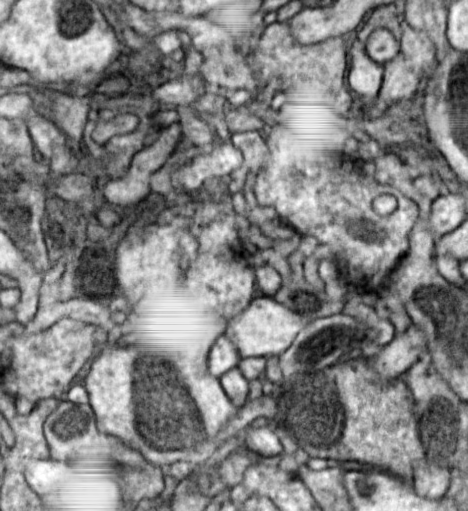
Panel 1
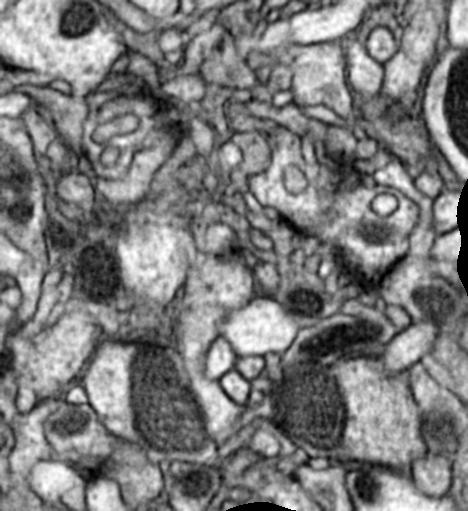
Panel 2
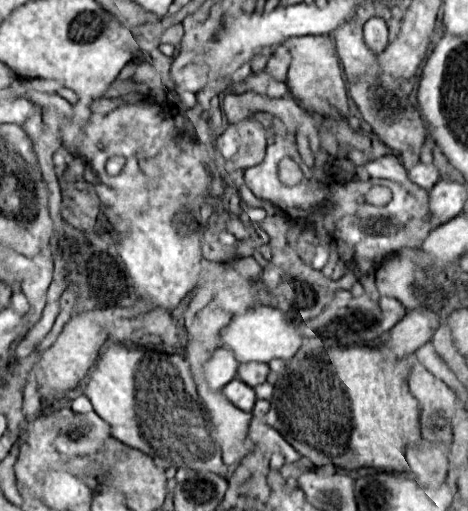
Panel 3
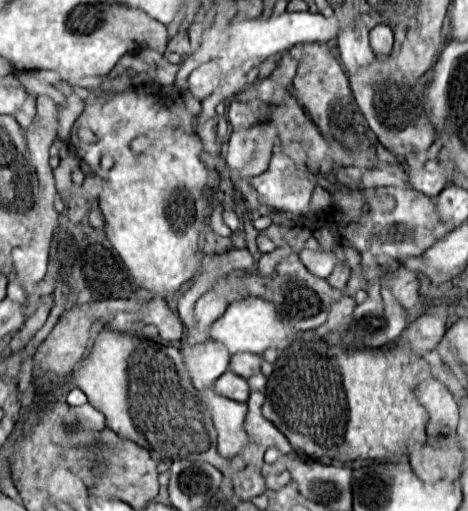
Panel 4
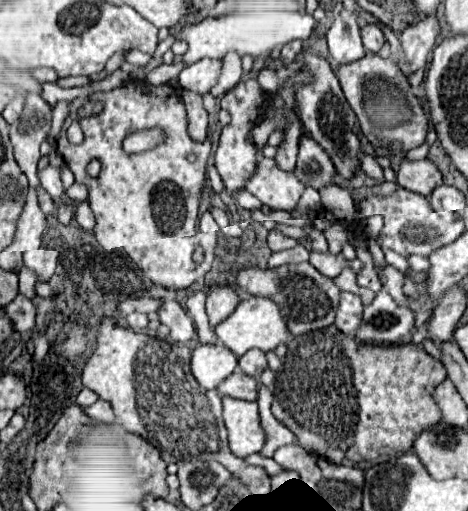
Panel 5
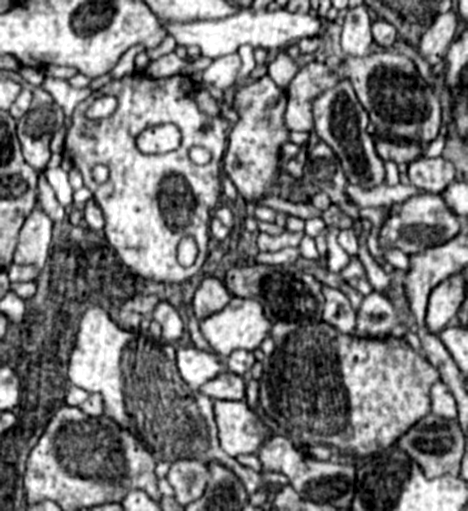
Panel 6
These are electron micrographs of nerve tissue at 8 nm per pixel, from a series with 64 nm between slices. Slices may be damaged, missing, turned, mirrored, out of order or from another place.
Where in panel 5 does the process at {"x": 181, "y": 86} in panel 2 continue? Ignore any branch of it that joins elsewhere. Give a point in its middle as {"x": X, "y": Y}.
{"x": 201, "y": 77}

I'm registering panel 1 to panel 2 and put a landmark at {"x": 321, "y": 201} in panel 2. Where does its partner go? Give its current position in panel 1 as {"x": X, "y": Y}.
{"x": 321, "y": 201}

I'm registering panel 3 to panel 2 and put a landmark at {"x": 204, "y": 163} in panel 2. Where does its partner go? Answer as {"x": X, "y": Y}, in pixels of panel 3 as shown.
{"x": 209, "y": 171}

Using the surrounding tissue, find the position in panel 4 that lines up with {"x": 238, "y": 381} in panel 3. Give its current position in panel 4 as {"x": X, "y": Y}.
{"x": 233, "y": 373}

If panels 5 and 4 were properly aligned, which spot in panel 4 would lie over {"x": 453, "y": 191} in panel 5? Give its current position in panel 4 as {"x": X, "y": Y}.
{"x": 463, "y": 191}

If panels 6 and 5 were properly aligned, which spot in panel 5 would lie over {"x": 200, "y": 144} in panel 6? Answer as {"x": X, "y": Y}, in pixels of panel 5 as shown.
{"x": 190, "y": 144}

